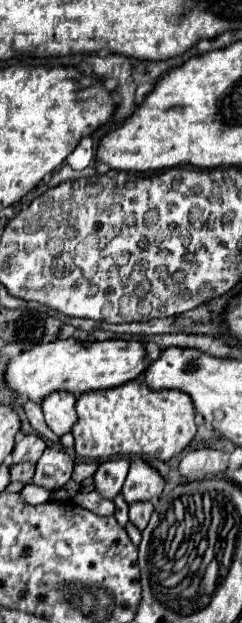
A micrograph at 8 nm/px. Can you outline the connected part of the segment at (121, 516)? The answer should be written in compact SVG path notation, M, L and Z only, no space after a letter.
M122 494L114 500L116 502L116 512L114 512L114 516L116 516L116 522L124 528L126 524L128 524L128 504L124 502L124 498L122 498Z

